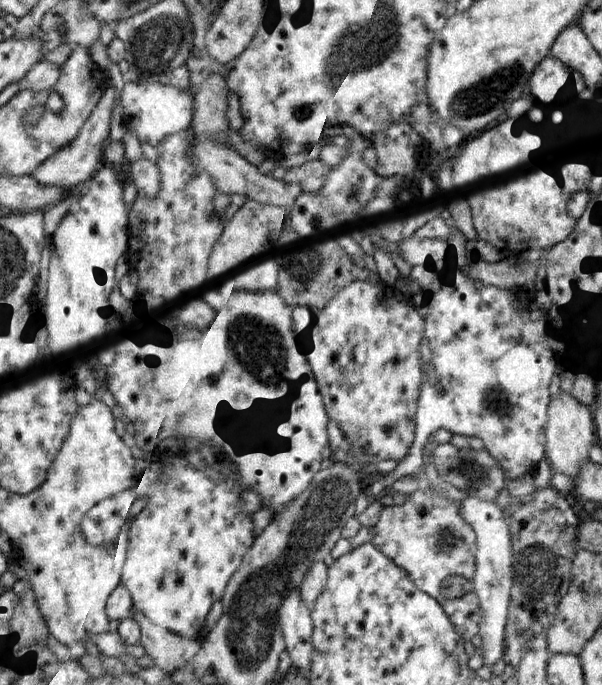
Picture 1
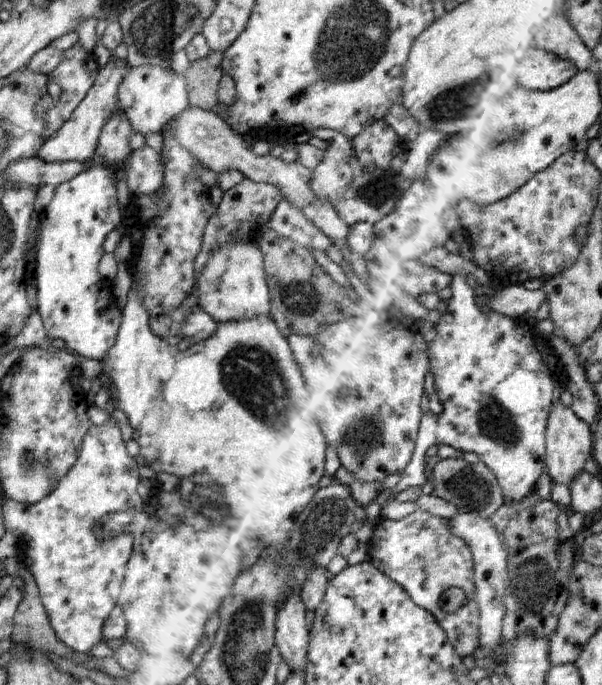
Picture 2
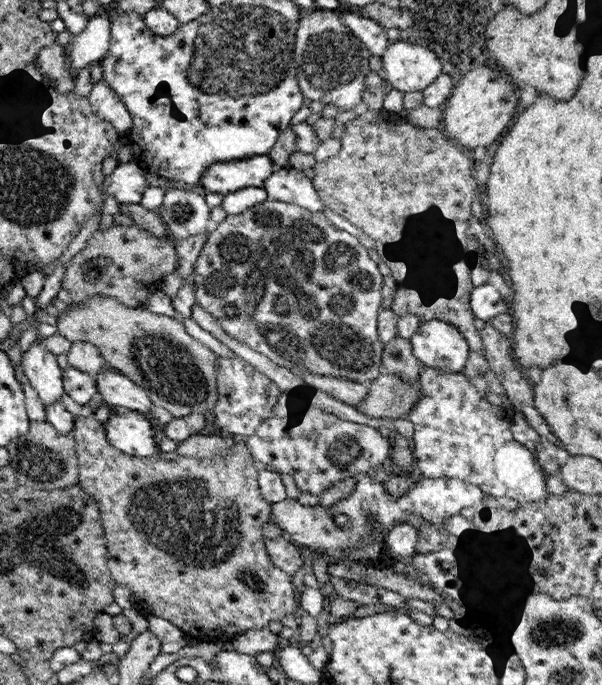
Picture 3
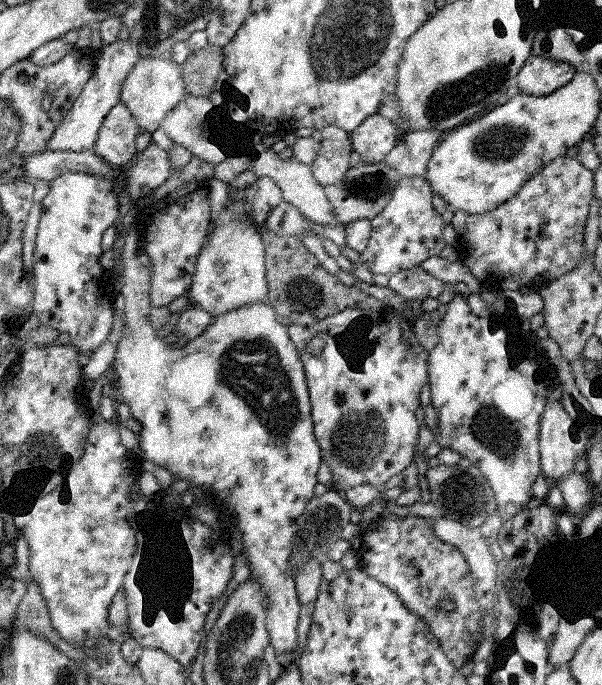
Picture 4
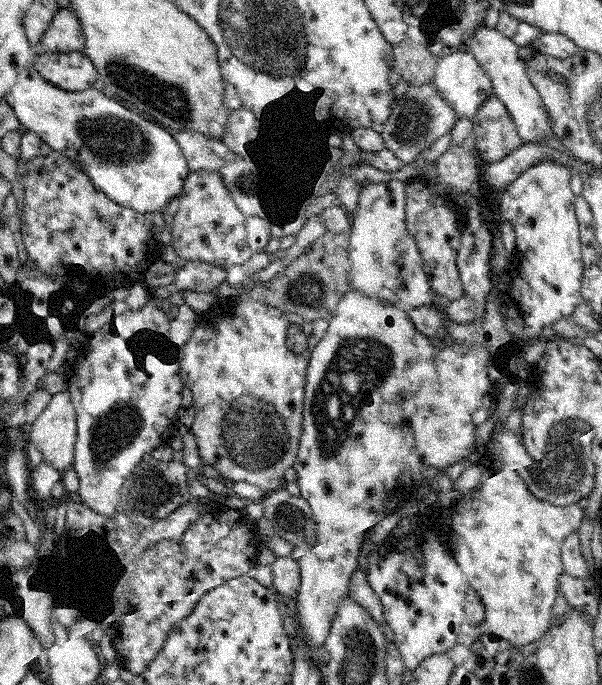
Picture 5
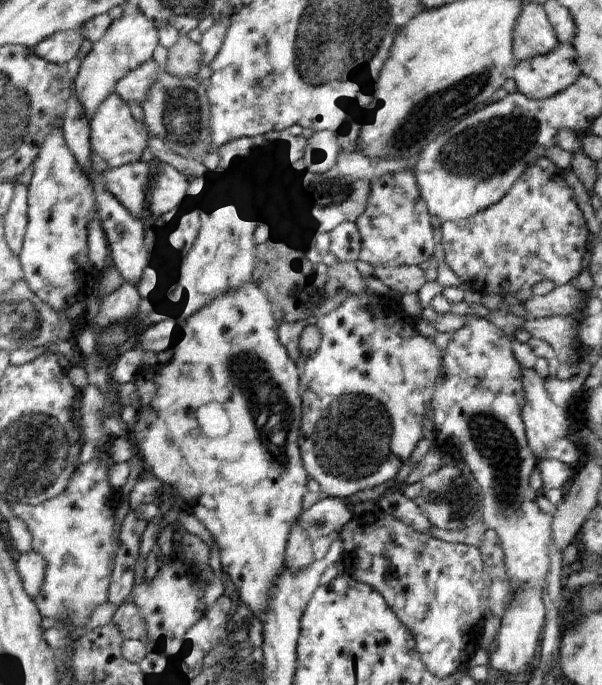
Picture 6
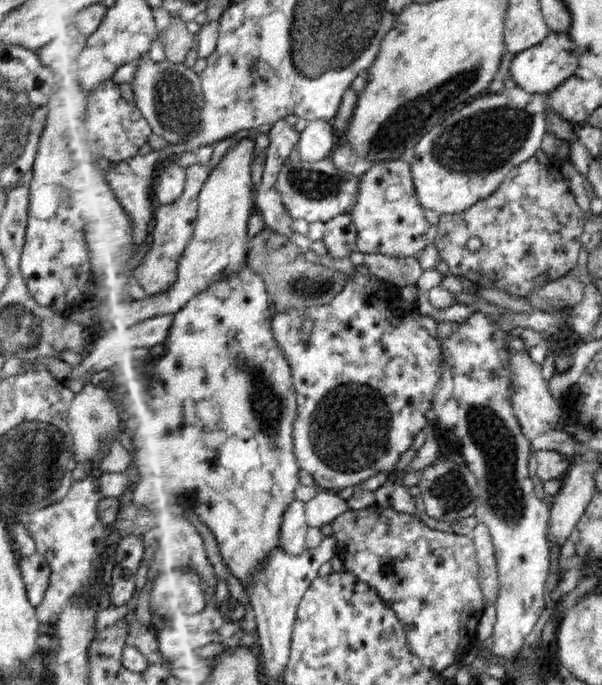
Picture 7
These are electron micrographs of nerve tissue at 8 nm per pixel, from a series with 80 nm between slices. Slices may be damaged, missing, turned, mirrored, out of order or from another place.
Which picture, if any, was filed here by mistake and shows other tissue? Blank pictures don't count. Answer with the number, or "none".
3

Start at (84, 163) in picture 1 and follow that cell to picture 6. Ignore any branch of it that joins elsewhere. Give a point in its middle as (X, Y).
(132, 39)

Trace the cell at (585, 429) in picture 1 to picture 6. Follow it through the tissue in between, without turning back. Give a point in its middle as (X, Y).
(545, 423)

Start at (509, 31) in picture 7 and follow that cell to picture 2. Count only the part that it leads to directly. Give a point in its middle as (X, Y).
(558, 37)

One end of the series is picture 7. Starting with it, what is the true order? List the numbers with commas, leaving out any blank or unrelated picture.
7, 6, 5, 4, 2, 1

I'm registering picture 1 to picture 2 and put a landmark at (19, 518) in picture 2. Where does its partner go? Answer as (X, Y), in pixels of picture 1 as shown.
(11, 510)

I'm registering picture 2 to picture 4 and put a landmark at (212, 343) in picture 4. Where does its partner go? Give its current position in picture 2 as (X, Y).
(209, 348)

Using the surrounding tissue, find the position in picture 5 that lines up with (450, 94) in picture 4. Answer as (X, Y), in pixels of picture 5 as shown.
(161, 90)

